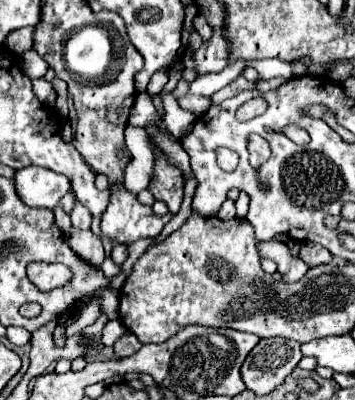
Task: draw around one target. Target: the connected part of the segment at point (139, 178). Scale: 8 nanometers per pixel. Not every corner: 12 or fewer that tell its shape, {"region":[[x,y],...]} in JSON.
{"region":[[125,128],[131,164],[125,166],[125,188],[139,194],[149,186],[153,154],[149,134]]}

